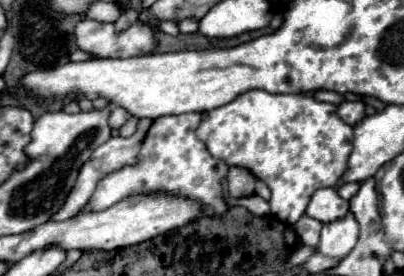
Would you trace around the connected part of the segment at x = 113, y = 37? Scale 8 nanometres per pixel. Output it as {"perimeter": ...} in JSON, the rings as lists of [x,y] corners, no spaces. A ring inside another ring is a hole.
{"perimeter":[[[89,18],[75,26],[73,38],[79,50],[97,58],[145,56],[151,54],[159,42],[155,38],[155,30],[147,24],[135,22],[127,30],[117,32],[113,22],[105,24]]]}

